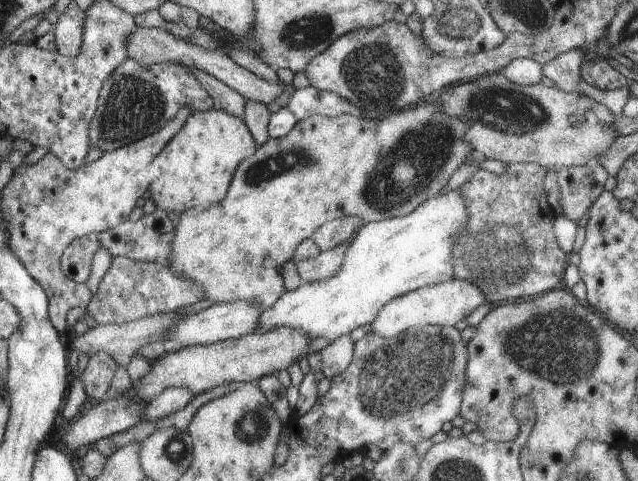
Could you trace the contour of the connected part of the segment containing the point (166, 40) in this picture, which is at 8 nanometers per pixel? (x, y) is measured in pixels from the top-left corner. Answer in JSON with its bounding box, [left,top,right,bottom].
[127,27,285,104]

